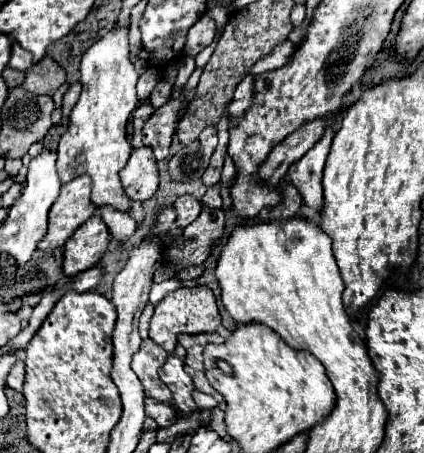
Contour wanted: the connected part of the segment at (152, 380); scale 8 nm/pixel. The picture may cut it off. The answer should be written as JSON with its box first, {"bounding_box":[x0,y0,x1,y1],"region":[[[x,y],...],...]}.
{"bounding_box":[132,338,172,404],"region":[[[146,338],[146,340],[142,340],[140,350],[132,358],[132,370],[138,374],[148,396],[152,396],[164,404],[170,404],[172,398],[170,398],[170,394],[162,394],[162,384],[158,378],[158,370],[162,368],[166,358],[168,358],[168,352],[162,350],[154,340]]]}

